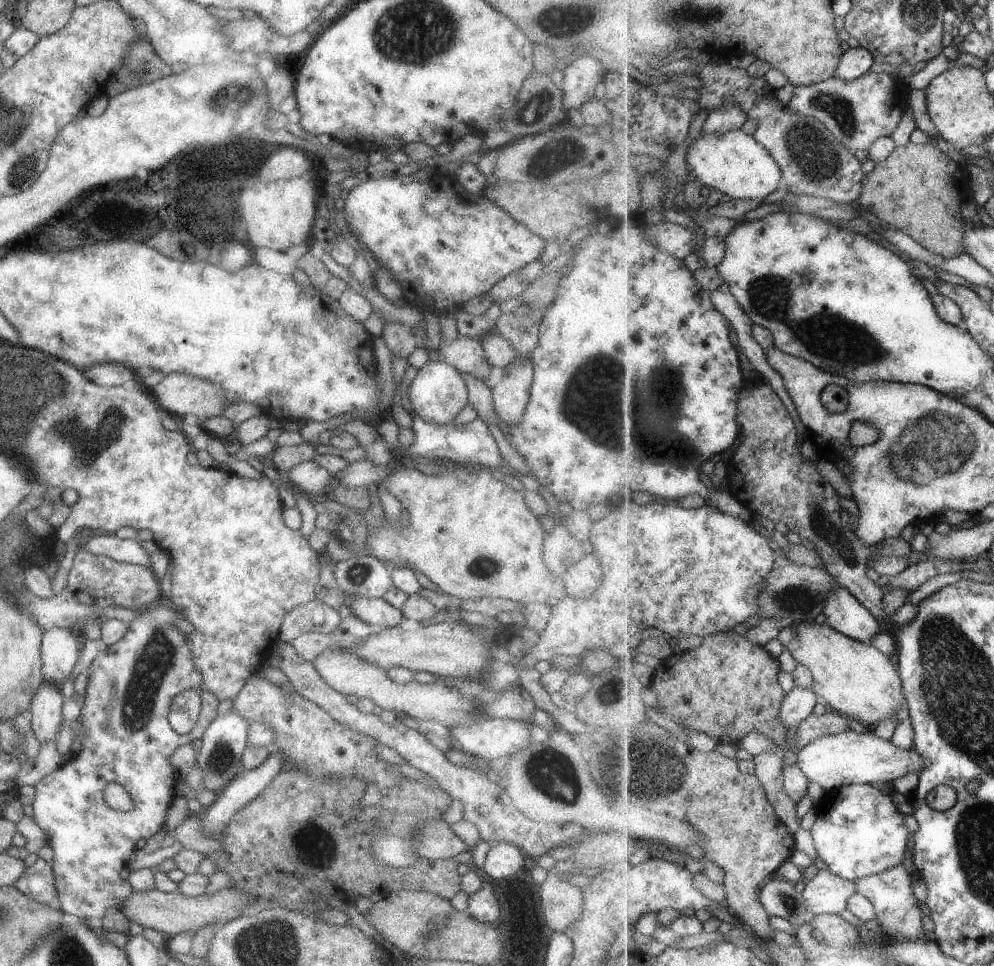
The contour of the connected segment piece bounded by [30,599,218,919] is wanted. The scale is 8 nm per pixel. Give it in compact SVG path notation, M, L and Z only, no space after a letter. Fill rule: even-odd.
M158 599L149 607L142 609L141 614L132 621L127 622L125 634L111 646L99 647L98 653L91 661L86 672L88 673L88 680L84 691L84 699L81 704L80 713L78 715L79 727L78 732L80 737L81 747L79 751L72 754L71 758L65 763L57 767L53 773L46 774L34 787L36 788L33 800L30 802L32 808L32 819L35 824L43 830L46 834L46 842L51 846L53 851L51 867L54 878L54 889L56 890L55 907L64 913L74 914L81 918L102 917L111 907L118 910L118 906L126 900L128 894L132 891L130 884L123 878L119 877L121 868L126 867L129 855L135 849L135 843L139 838L147 840L152 834L155 834L164 824L164 818L170 802L172 801L173 791L177 784L177 772L175 772L169 765L168 759L171 753L182 744L190 743L194 739L201 739L203 731L209 726L209 723L216 717L215 709L217 708L218 700L209 692L201 691L201 675L194 667L191 660L188 647L186 646L185 634L178 632L171 624L170 620L179 619L180 614L169 605L168 602L163 602ZM193 689L199 694L200 711L195 726L186 735L179 735L169 726L167 721L167 712L169 712L169 705L171 700L184 690ZM114 782L119 784L125 792L128 793L132 802L132 808L127 811L118 811L111 809L103 801L103 788Z

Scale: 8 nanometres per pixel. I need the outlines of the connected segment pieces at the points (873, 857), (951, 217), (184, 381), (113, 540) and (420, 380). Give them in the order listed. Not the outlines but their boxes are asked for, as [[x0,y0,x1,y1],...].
[[811,784,913,883],[857,142,973,259],[148,373,228,421],[83,534,149,566],[405,360,468,425]]

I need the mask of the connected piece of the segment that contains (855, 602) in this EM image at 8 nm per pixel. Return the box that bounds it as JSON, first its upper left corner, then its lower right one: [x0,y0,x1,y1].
[823,586,881,645]

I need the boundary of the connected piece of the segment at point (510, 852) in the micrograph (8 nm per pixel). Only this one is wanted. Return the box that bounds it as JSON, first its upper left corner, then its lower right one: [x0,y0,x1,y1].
[481,843,523,880]

